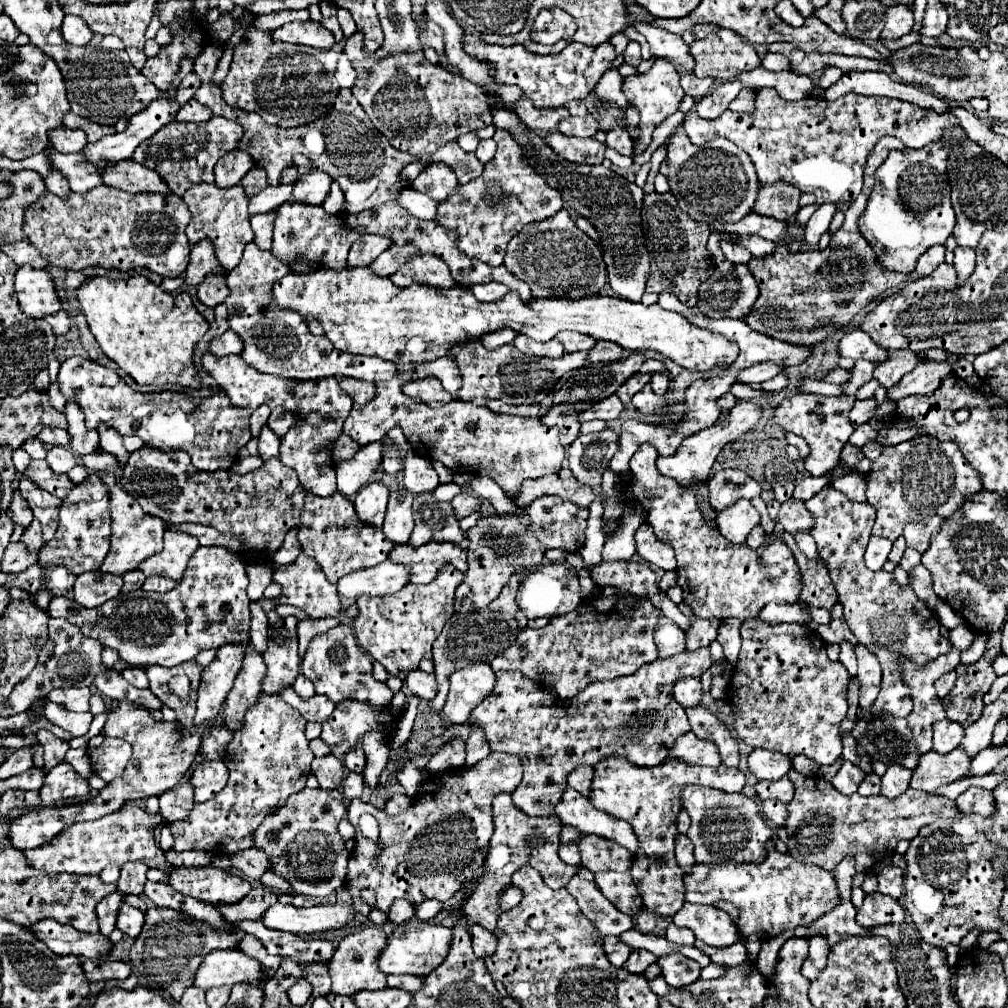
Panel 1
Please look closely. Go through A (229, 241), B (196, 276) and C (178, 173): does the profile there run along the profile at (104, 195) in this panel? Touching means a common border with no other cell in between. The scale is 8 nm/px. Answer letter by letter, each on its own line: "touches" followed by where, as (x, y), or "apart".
A: touches (189, 221)
B: touches (188, 260)
C: touches (175, 193)

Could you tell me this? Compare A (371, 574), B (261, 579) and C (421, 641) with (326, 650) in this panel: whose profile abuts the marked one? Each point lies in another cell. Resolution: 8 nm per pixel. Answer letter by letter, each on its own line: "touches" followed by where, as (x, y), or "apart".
A: apart
B: apart
C: touches (359, 643)

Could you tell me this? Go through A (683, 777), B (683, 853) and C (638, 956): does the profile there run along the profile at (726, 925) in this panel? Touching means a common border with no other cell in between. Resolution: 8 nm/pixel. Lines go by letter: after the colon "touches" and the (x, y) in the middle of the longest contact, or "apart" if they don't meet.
A: touches (678, 910)
B: apart
C: apart

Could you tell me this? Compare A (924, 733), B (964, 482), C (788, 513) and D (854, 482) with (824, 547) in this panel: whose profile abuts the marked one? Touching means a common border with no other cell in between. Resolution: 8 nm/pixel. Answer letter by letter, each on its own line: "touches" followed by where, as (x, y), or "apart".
A: touches (917, 666)
B: touches (874, 516)
C: touches (809, 514)
D: touches (846, 495)

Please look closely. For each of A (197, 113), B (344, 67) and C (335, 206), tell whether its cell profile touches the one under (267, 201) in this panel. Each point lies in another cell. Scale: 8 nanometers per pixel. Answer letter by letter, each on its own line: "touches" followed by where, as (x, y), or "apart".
A: apart
B: apart
C: apart

